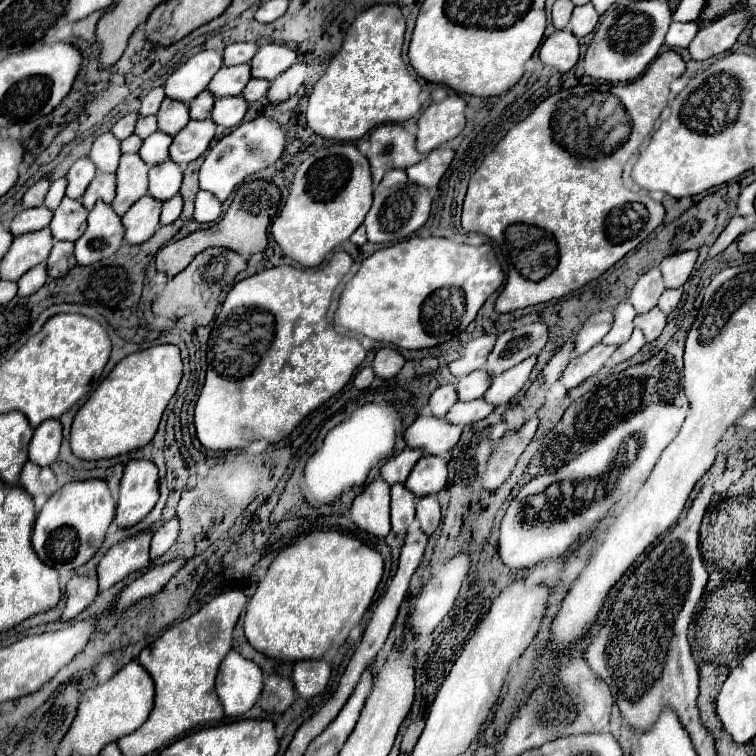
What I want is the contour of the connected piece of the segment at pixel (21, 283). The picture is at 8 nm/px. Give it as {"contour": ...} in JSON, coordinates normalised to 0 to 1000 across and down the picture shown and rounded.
{"contour":[[[45,352],[45,357],[37,357],[26,370],[24,370],[24,392],[40,392],[45,386],[50,386],[58,373],[61,373],[63,362],[61,362],[61,352]]]}

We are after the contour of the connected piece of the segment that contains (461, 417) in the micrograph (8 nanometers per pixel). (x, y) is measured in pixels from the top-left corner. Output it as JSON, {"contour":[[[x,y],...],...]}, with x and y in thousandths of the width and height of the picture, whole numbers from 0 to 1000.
{"contour":[[[630,526],[630,529],[622,529],[622,532],[603,532],[593,542],[590,556],[595,561],[616,563],[616,561],[624,561],[624,558],[632,558],[632,556],[643,553],[651,542],[653,542],[653,537],[640,532],[640,526]]]}

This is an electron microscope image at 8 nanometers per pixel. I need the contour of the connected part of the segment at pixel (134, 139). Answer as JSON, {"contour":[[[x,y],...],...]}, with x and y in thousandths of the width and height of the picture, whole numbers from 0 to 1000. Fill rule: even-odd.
{"contour":[[[175,177],[175,180],[169,180],[167,185],[159,188],[161,204],[177,204],[177,201],[185,198],[185,193],[188,193],[188,185],[185,185],[180,177]]]}

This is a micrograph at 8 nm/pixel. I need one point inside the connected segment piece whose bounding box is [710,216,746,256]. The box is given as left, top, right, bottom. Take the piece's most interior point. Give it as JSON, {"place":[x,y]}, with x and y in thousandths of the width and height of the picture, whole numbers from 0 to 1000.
{"place":[975,299]}

